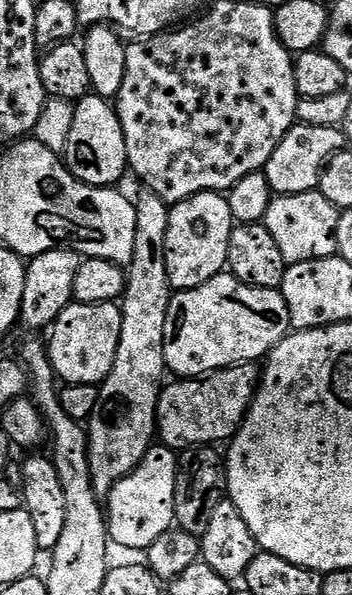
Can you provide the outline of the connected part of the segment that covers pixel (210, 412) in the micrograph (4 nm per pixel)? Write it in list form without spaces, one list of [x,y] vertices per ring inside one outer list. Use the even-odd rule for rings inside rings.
[[[255,364],[231,365],[228,369],[219,369],[216,373],[209,373],[199,379],[176,379],[165,384],[160,390],[160,402],[156,412],[156,427],[158,437],[169,449],[179,450],[184,447],[216,447],[223,443],[231,442],[240,426],[244,423],[244,417],[248,408],[252,406],[252,400],[256,398],[256,390],[262,376],[261,370]]]

